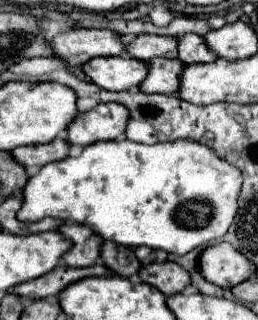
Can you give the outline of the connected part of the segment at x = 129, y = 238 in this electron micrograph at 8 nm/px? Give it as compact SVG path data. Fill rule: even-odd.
M124 139L111 140L107 146L105 142L95 142L85 146L81 156L77 158L67 156L59 162L51 162L43 166L35 176L31 176L23 186L23 206L17 212L17 218L21 222L37 222L45 216L59 220L73 220L77 224L89 226L103 240L111 240L127 248L137 248L137 246L149 246L153 250L159 248L169 254L181 256L201 244L207 246L211 240L225 236L237 212L239 188L241 188L241 172L235 166L227 164L225 160L217 158L207 146L197 142L177 140L165 144L161 142L137 144ZM195 200L205 200L209 208L203 208L203 204L195 204ZM182 203L183 212L175 216L176 209Z

